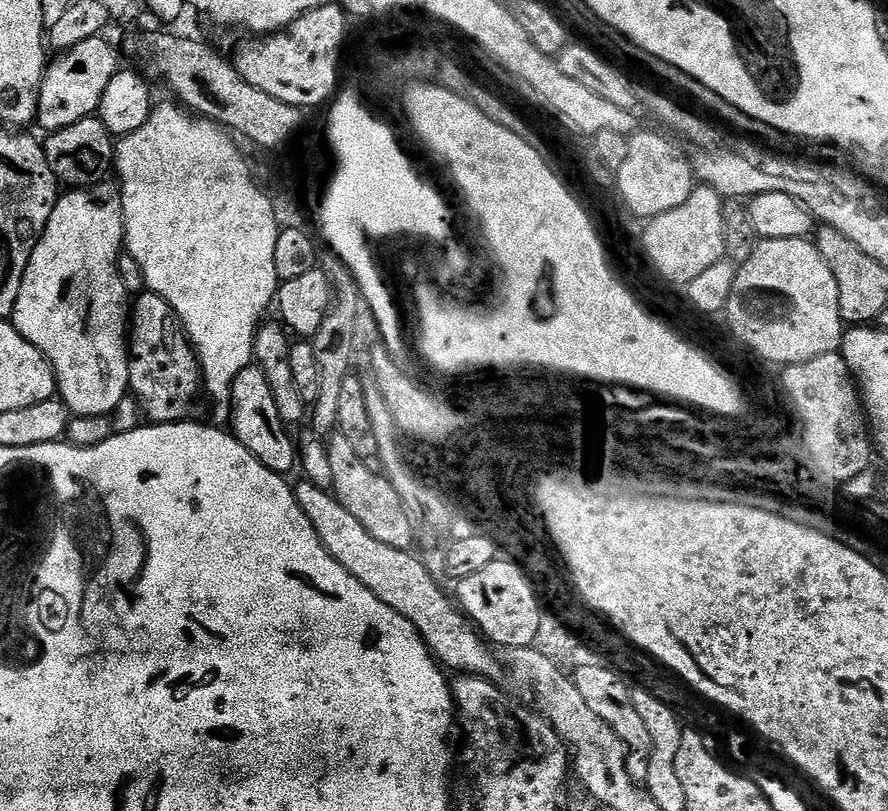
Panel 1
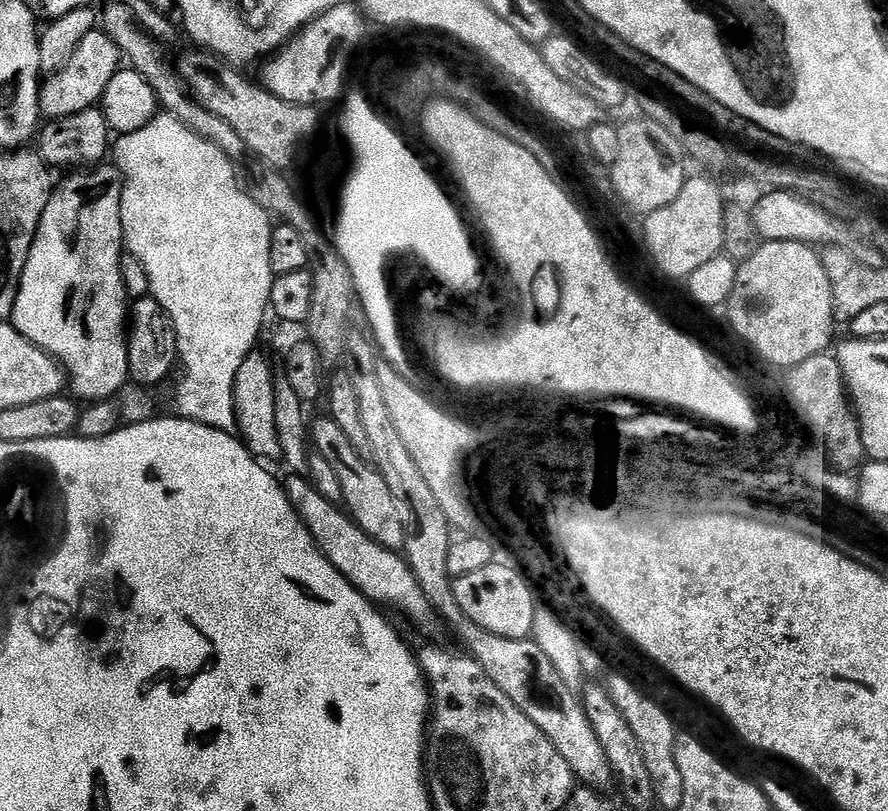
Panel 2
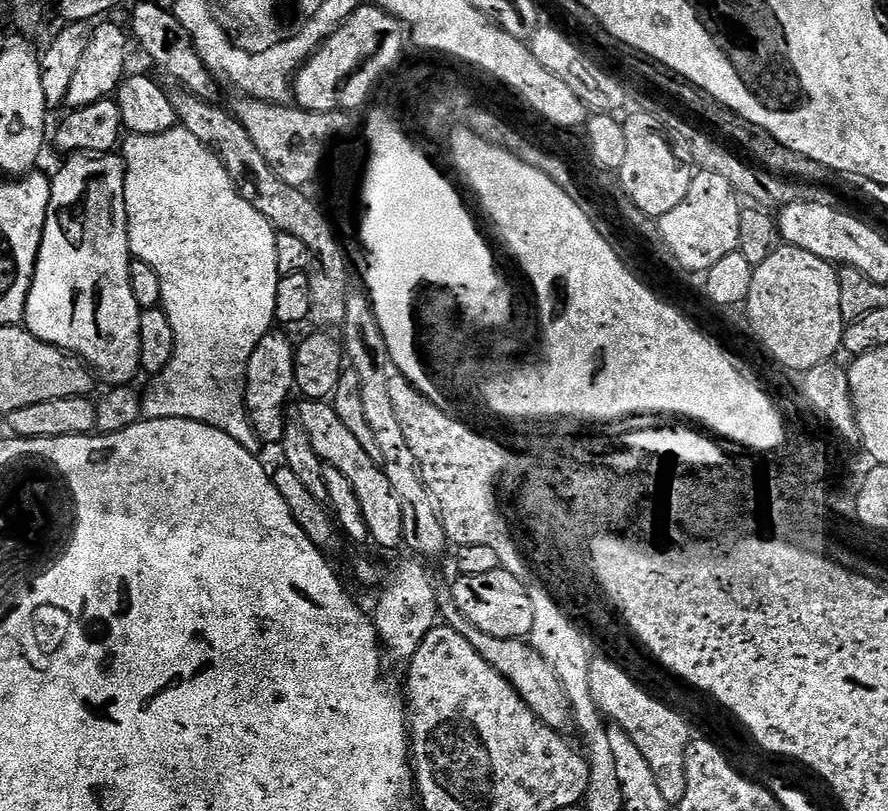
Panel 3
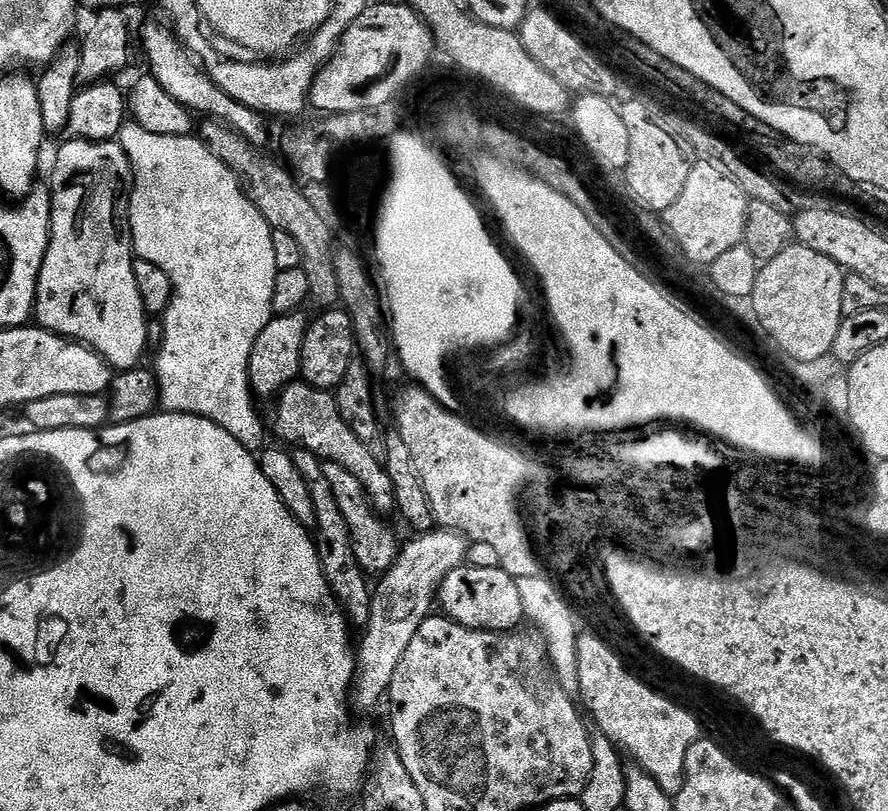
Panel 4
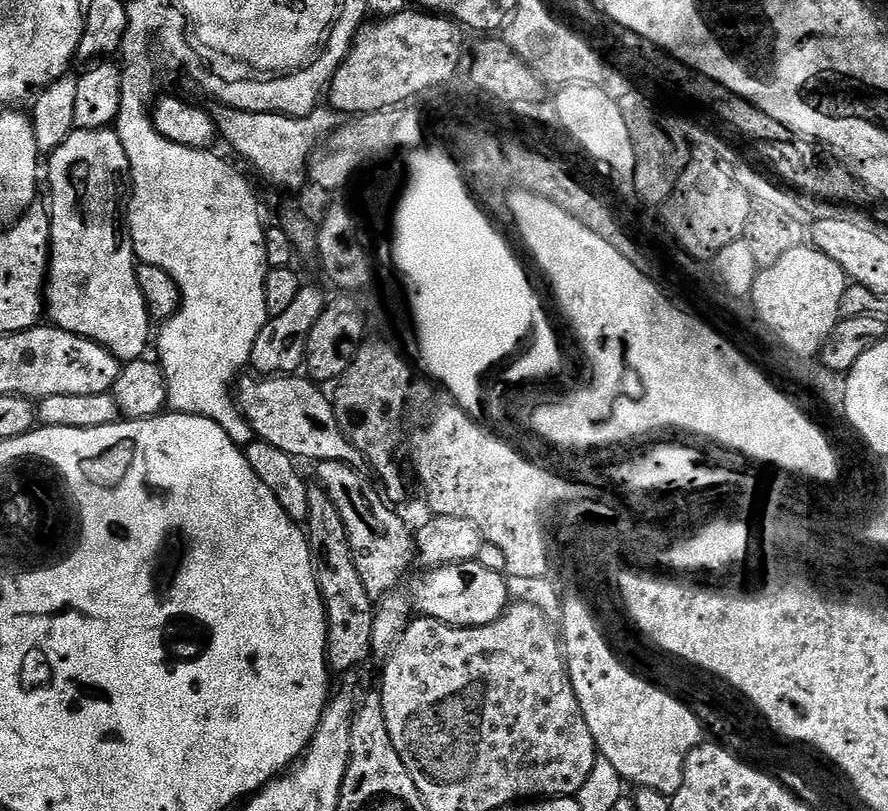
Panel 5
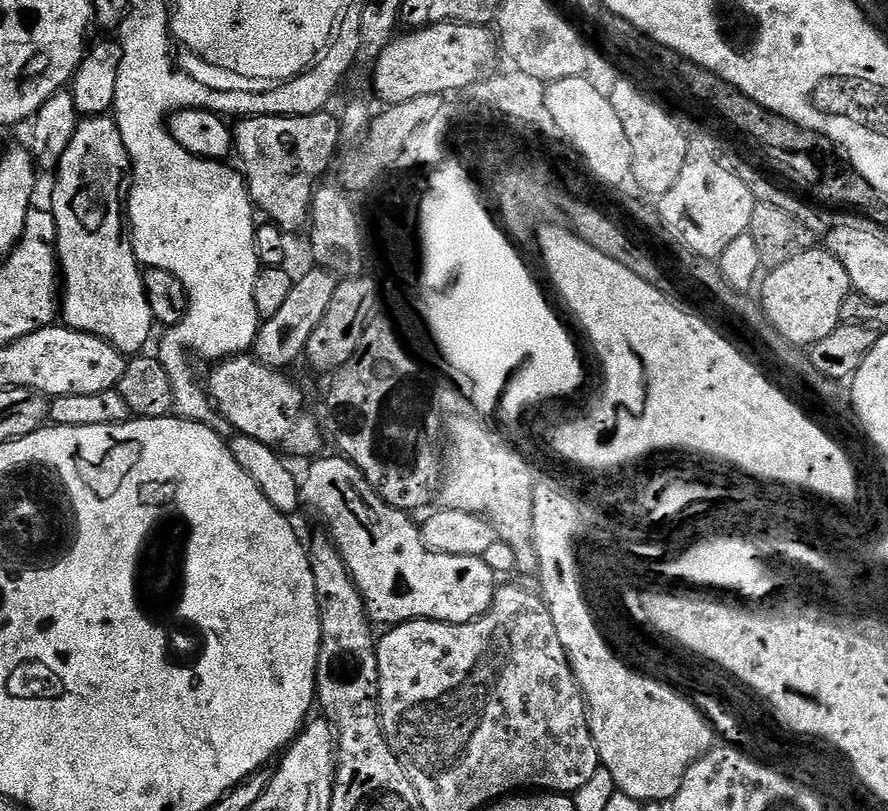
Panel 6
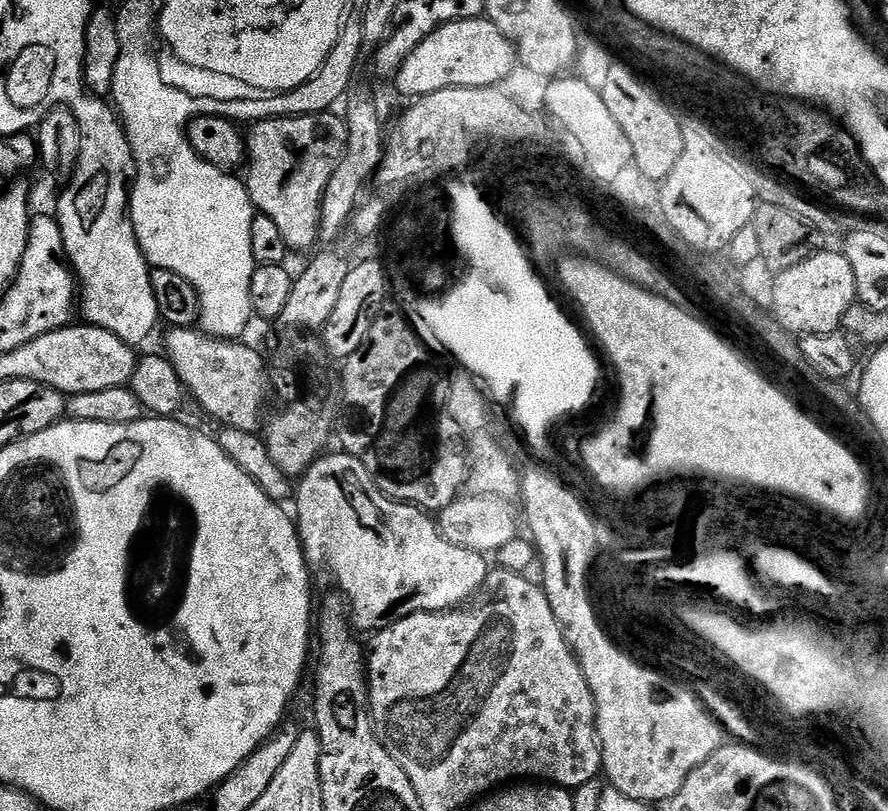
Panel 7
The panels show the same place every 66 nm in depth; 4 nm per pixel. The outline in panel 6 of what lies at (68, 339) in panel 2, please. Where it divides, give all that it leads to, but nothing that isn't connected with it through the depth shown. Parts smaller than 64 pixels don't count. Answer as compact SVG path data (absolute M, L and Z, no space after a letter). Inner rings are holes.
M89 116L81 119L76 125L76 133L70 142L70 146L66 146L66 154L62 154L60 166L54 173L56 179L56 189L52 192L52 208L50 207L50 215L52 221L56 224L56 254L58 257L58 268L62 273L62 320L69 328L73 328L76 332L85 332L91 336L101 336L103 340L107 340L125 354L140 354L145 351L144 343L148 340L148 335L154 327L154 319L150 308L150 302L147 301L146 290L143 286L142 265L136 259L136 251L132 245L131 235L126 231L126 185L129 183L132 174L132 160L128 157L126 146L122 142L122 134L118 130L113 117L107 116Z

